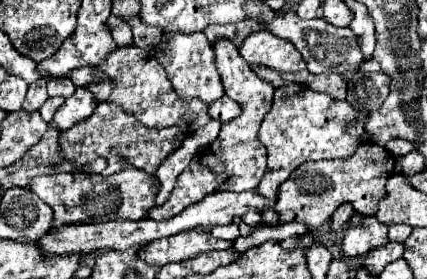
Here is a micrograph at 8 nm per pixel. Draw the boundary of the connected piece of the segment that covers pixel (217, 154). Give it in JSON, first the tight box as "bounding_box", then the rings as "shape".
{"bounding_box":[206,38,274,192],"shape":[[[218,38],[214,44],[214,54],[216,54],[216,68],[222,76],[222,84],[226,90],[226,96],[236,100],[242,108],[242,114],[226,124],[222,124],[218,138],[206,148],[206,158],[208,158],[208,168],[214,174],[228,174],[226,182],[220,184],[218,190],[232,190],[232,192],[246,192],[252,190],[260,184],[264,170],[266,170],[266,150],[258,142],[258,126],[262,124],[264,116],[270,112],[272,106],[272,96],[274,88],[260,80],[252,68],[240,58],[238,48],[228,40],[228,38]]]}

